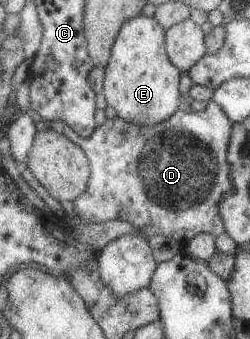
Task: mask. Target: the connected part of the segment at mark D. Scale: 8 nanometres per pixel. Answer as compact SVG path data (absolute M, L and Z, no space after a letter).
M214 99L203 111L177 110L167 121L154 125L138 125L115 116L101 124L90 138L80 136L64 121L54 121L49 127L81 146L90 159L92 174L88 190L73 201L78 218L87 223L127 222L147 237L164 235L183 243L202 233L217 237L227 232L219 204L233 188L229 146L234 122Z

